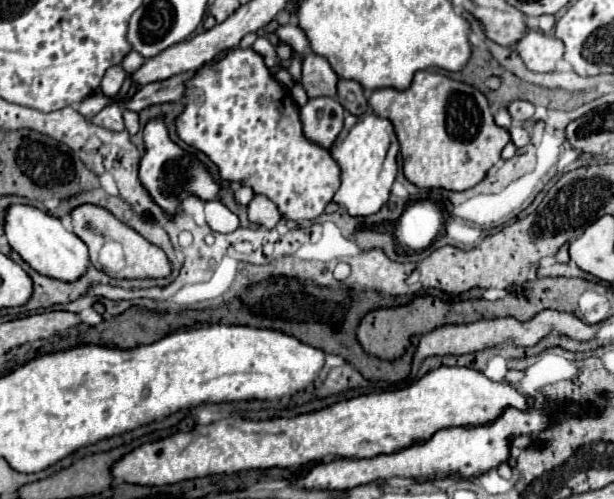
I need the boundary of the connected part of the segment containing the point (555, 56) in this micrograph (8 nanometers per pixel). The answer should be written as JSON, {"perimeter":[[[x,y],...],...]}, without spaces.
{"perimeter":[[[530,30],[516,44],[516,52],[532,72],[554,72],[564,56],[564,44],[554,36]]]}

